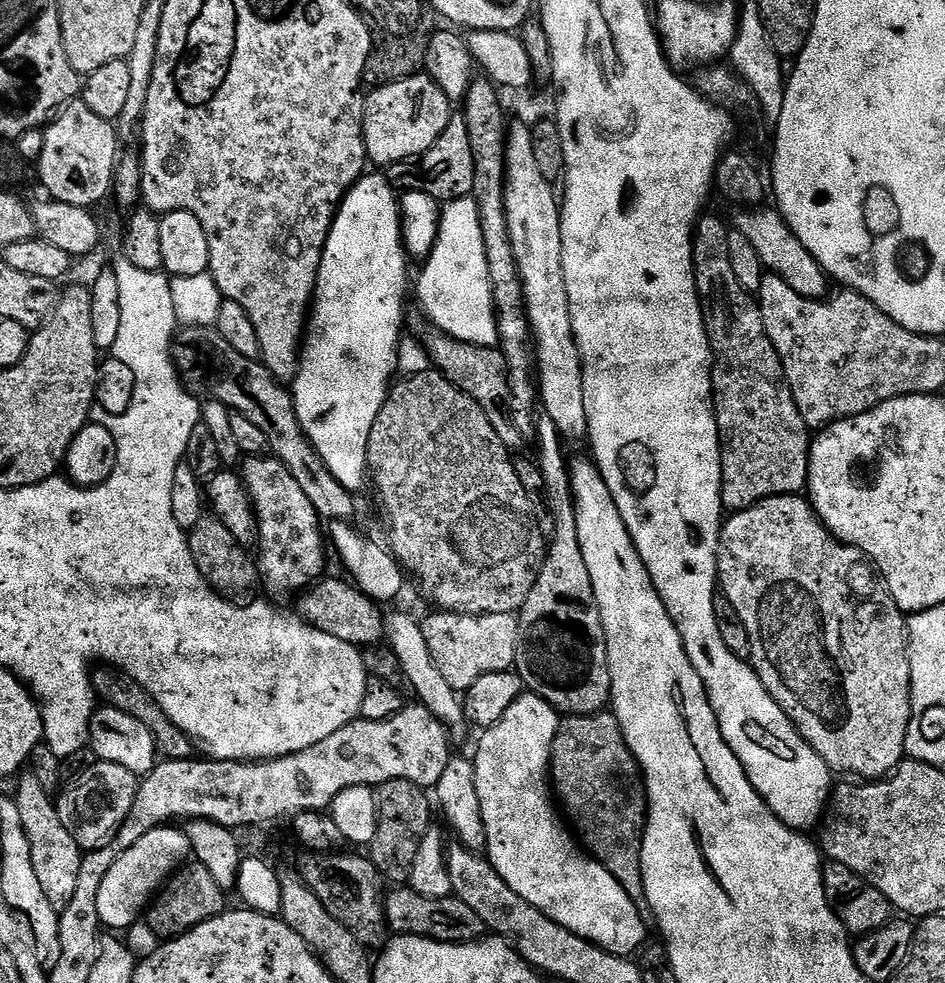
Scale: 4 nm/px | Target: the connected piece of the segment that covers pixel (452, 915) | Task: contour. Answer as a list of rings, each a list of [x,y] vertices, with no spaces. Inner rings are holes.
[[[396,886],[387,893],[384,910],[388,914],[389,929],[401,936],[421,936],[423,940],[440,940],[444,944],[470,944],[486,932],[482,918],[453,895],[426,898],[411,886]]]

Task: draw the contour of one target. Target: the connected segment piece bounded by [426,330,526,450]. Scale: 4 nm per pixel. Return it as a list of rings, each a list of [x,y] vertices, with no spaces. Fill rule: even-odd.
[[[439,330],[433,331],[431,334],[433,336],[426,340],[431,367],[444,375],[455,388],[462,390],[470,398],[474,398],[474,402],[478,402],[478,406],[482,406],[486,418],[490,418],[490,426],[494,426],[494,430],[498,430],[498,438],[502,438],[502,442],[509,450],[525,447],[526,442],[522,438],[522,434],[518,434],[518,426],[514,426],[514,422],[510,418],[508,367],[506,358],[500,353],[499,347],[487,348],[477,344],[467,344],[461,340],[455,340],[454,337]]]

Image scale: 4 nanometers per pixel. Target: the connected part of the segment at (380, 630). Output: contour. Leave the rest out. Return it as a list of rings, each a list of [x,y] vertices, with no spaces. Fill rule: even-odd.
[[[321,578],[299,593],[300,619],[322,630],[322,634],[334,634],[334,638],[342,638],[342,642],[350,642],[357,646],[379,645],[386,636],[386,616],[385,613],[380,613],[381,605],[347,579],[328,579]]]

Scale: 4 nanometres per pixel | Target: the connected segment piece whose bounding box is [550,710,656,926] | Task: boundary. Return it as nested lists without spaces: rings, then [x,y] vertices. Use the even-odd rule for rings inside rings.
[[[611,711],[595,712],[589,716],[564,716],[561,719],[552,743],[550,784],[571,831],[584,851],[606,870],[610,870],[610,874],[614,874],[618,886],[630,894],[638,914],[644,917],[645,925],[655,925],[656,916],[646,898],[642,878],[642,842],[644,828],[648,825],[648,795],[644,789],[644,774]]]

